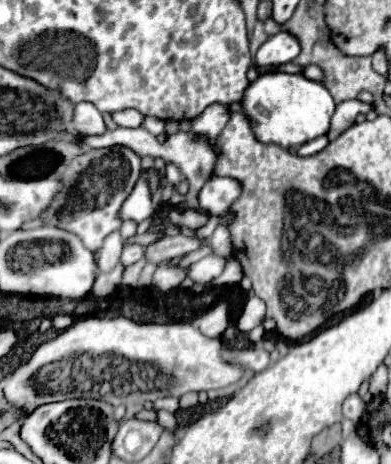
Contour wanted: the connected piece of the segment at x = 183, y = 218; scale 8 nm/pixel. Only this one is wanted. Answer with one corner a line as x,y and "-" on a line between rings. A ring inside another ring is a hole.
175,206
169,210
169,218
171,218
175,224
187,226
187,228
191,228
191,230
207,222
207,218
205,218
205,216
201,216
199,212
195,212
195,210
185,210
185,212
179,212

